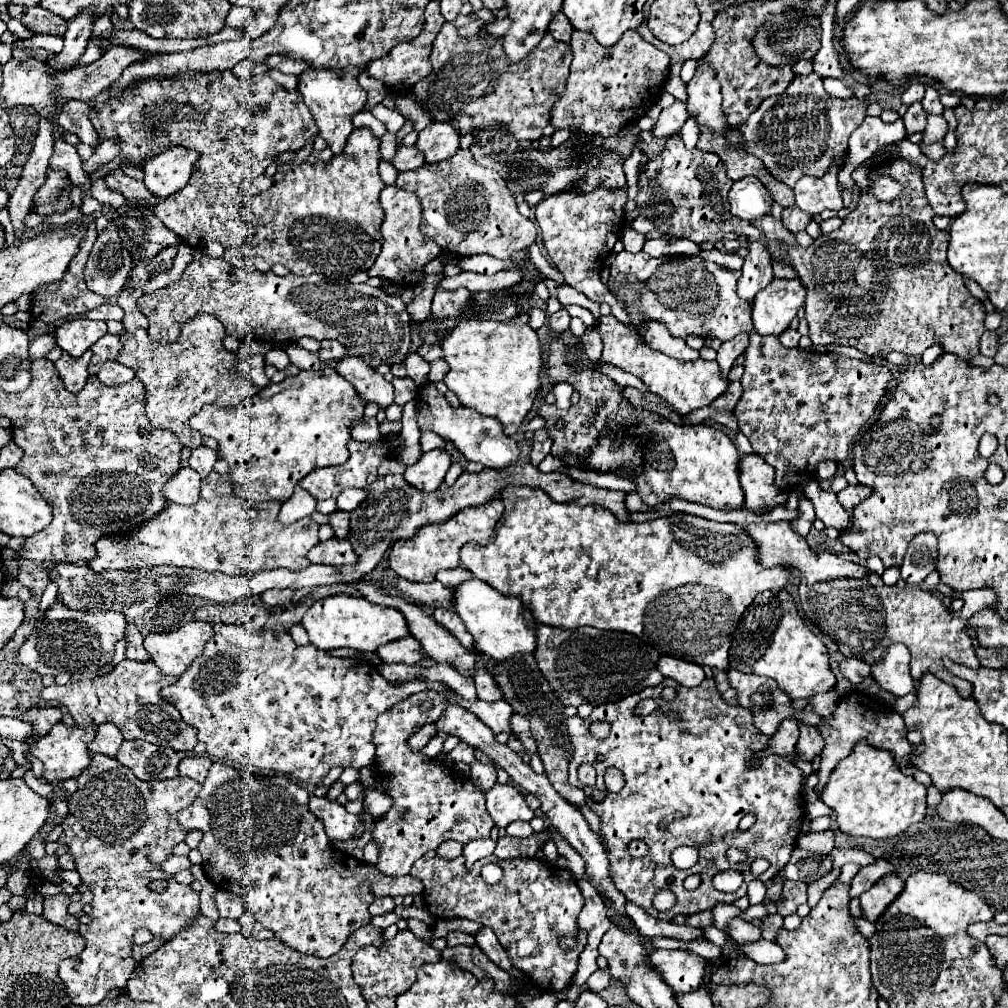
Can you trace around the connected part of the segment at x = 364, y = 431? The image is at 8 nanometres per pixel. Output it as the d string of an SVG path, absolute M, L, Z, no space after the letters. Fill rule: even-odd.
M370 419L368 423L356 421L356 425L352 427L352 439L362 441L362 443L378 443L382 439L380 423L376 419Z

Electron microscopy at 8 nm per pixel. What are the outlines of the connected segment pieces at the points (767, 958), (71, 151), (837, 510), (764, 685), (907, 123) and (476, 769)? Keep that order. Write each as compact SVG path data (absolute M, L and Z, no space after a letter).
M756 941L756 943L750 943L750 945L740 945L740 949L756 963L762 963L762 965L776 965L784 959L784 951L780 945L772 943L772 941Z
M62 138L55 141L49 167L54 170L65 169L73 185L83 185L87 180L91 180L83 170L76 146L65 143Z
M810 481L804 485L804 495L812 501L814 509L816 509L816 517L826 525L826 527L834 527L838 531L846 531L846 527L850 527L852 517L848 515L848 511L838 503L836 493L832 491L822 491L816 481Z
M728 669L728 681L736 691L738 703L754 713L754 725L760 729L760 733L774 735L784 719L796 713L814 711L812 703L808 703L804 709L796 709L792 699L782 689L778 689L770 677L746 675L736 669Z
M912 103L908 107L908 111L904 113L904 127L906 127L906 133L916 133L916 131L924 131L926 127L926 111L922 107L922 103Z
M474 763L472 765L472 773L470 773L470 781L482 789L484 793L490 791L490 787L494 787L496 783L496 769L492 765L482 765L482 763Z

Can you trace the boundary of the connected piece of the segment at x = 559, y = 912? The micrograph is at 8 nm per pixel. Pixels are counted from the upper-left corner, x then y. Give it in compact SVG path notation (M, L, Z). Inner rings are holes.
M462 857L448 859L418 859L410 869L412 877L424 883L422 899L426 909L440 919L472 919L490 927L502 947L506 949L512 967L522 971L540 993L558 993L572 985L578 969L578 957L586 945L586 931L578 929L576 917L584 905L584 897L576 885L574 875L568 869L552 867L538 859L498 859L486 857L476 861L470 869ZM486 863L498 863L504 877L496 885L488 885L480 877L480 869ZM574 935L576 945L572 949L560 947L560 937Z

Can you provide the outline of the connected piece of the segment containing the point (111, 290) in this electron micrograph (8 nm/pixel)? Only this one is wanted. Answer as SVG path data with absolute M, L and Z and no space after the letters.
M108 225L96 239L88 257L84 279L90 291L102 297L116 295L132 271L132 255L122 247L118 227Z

